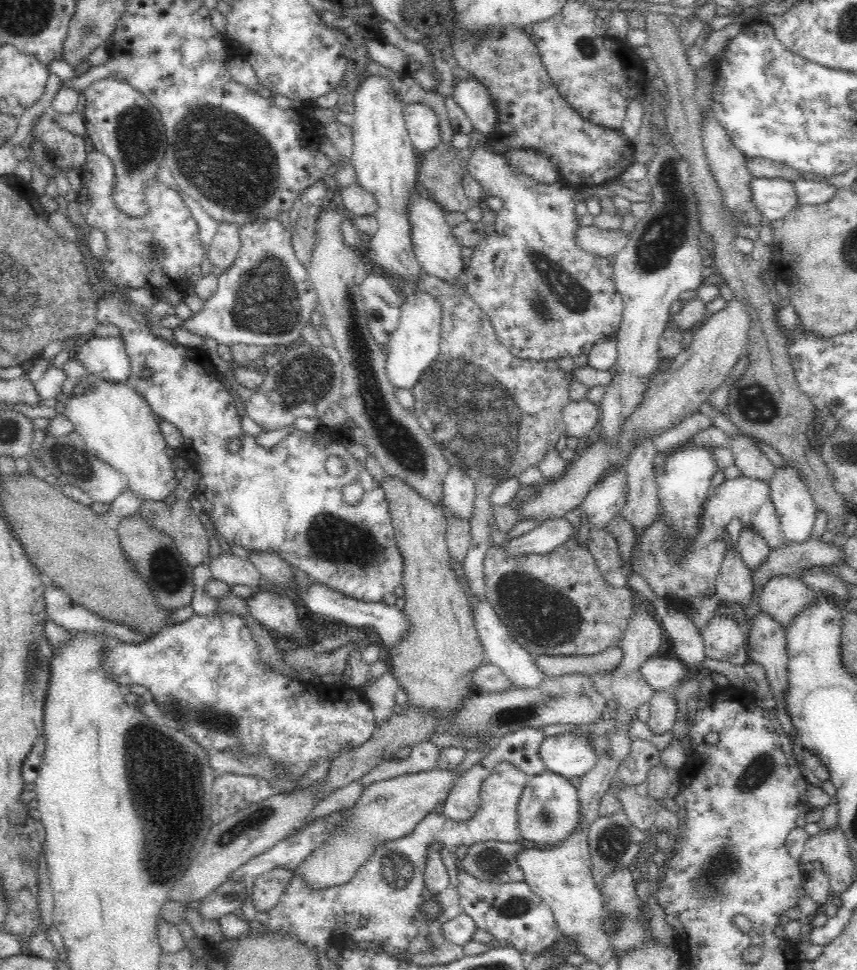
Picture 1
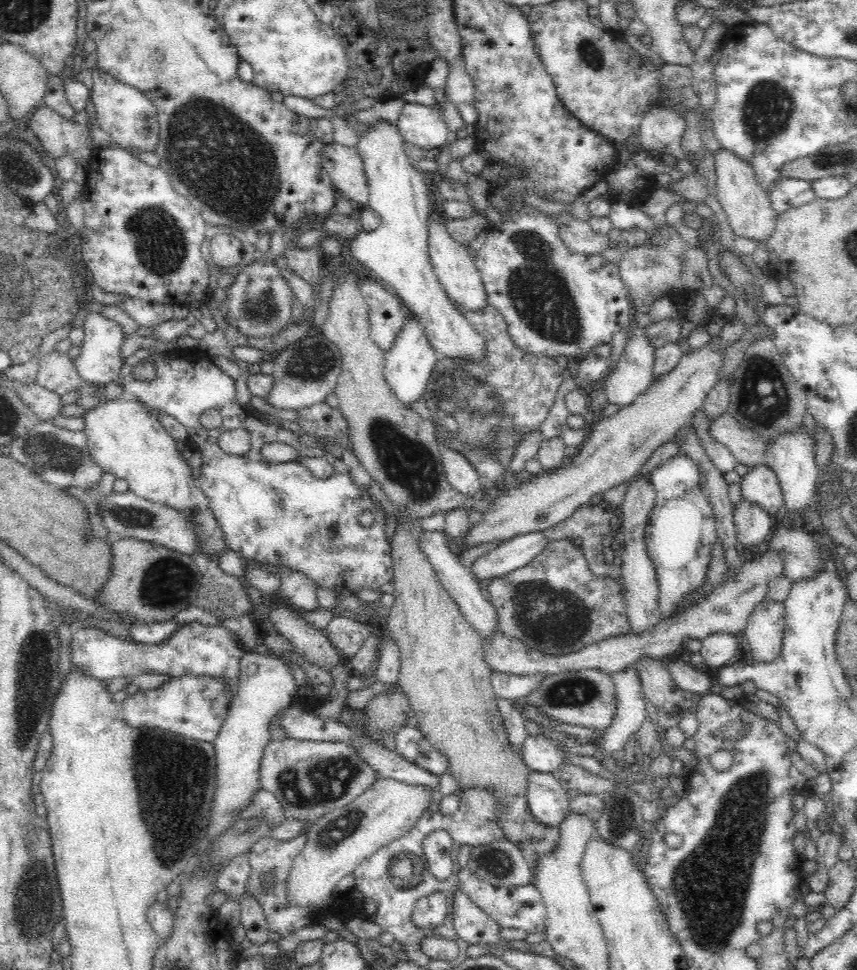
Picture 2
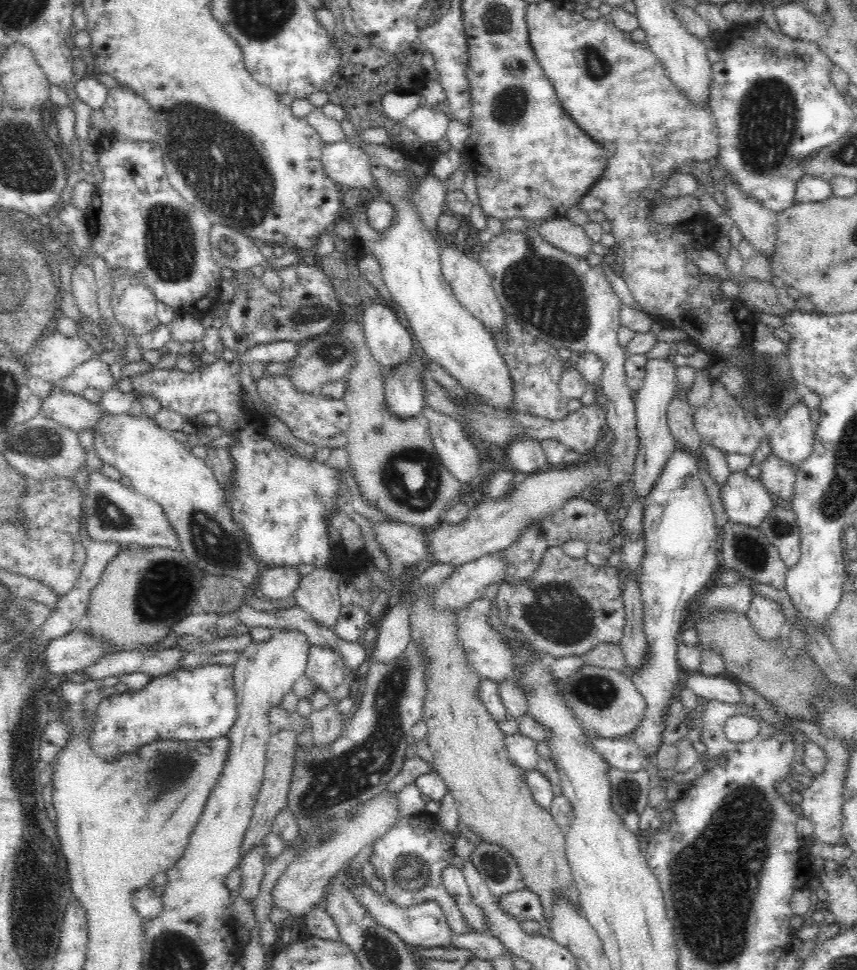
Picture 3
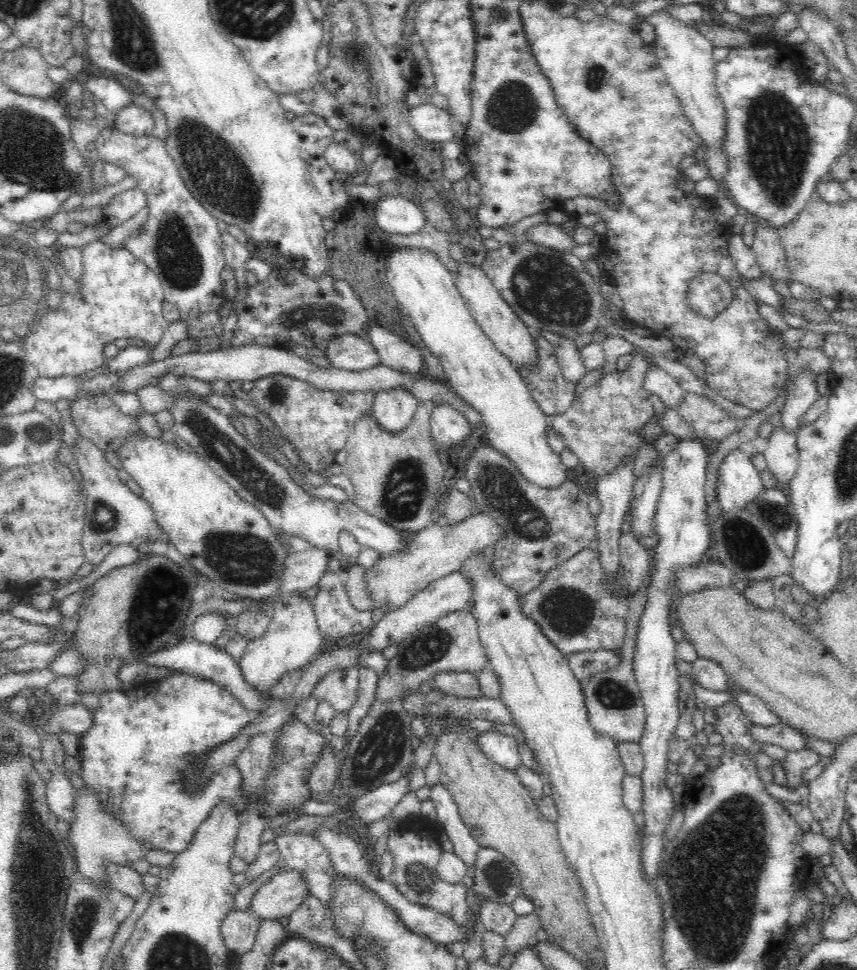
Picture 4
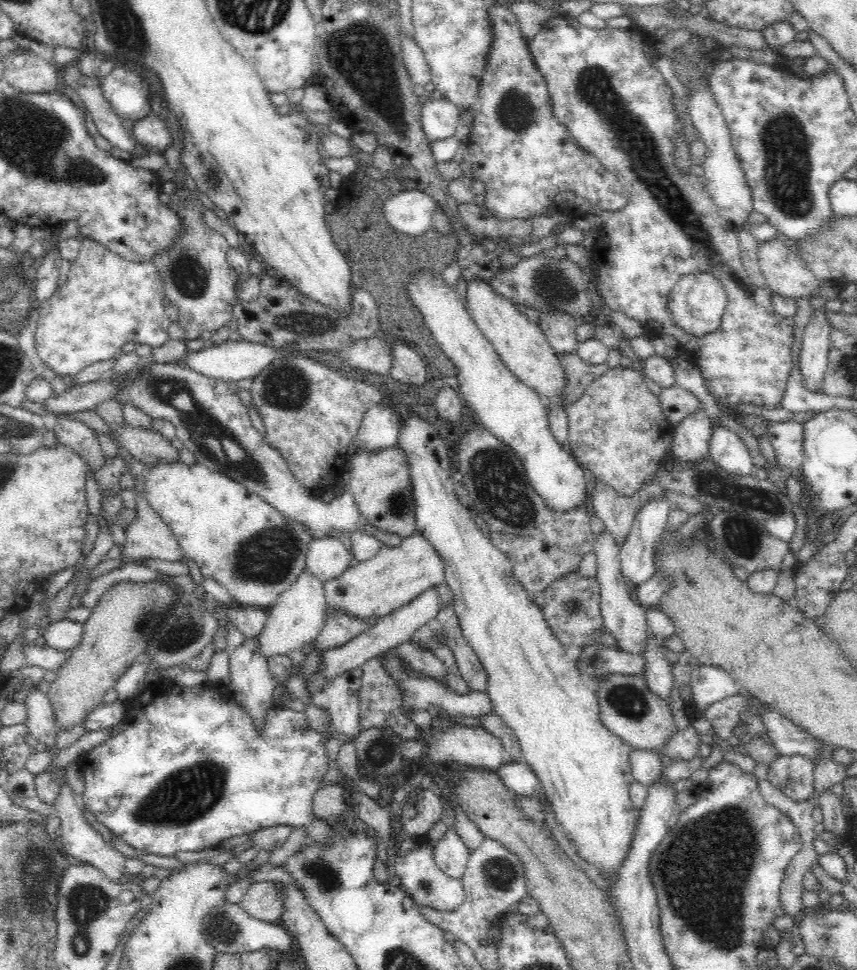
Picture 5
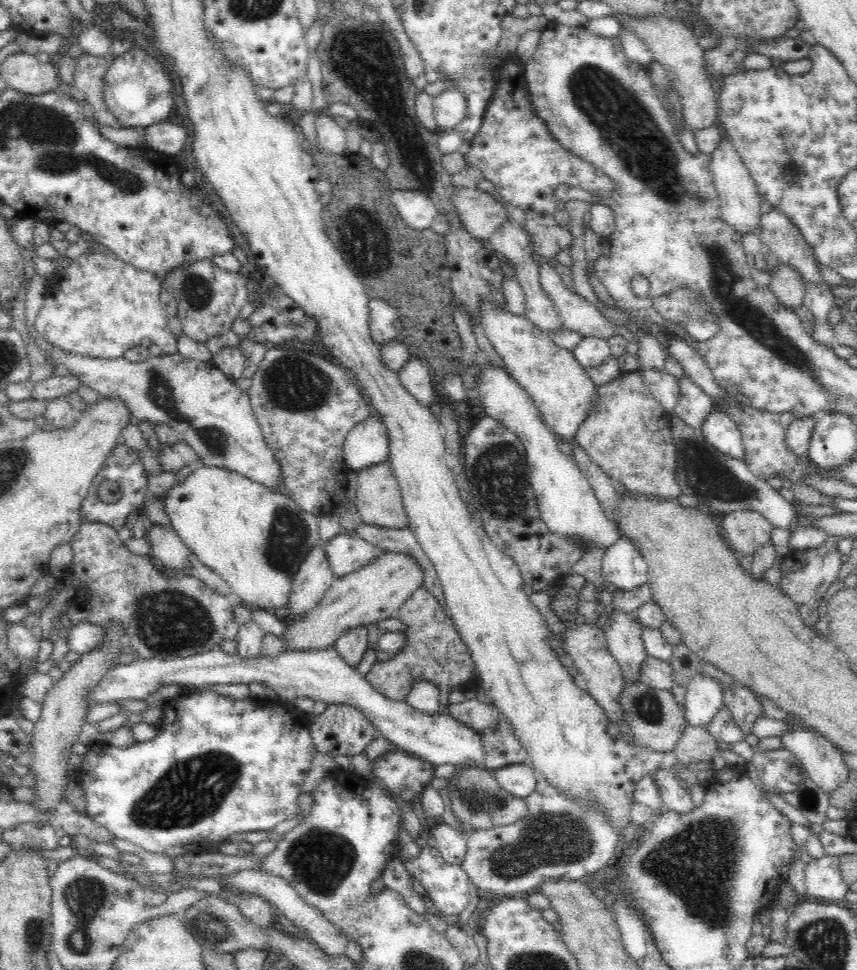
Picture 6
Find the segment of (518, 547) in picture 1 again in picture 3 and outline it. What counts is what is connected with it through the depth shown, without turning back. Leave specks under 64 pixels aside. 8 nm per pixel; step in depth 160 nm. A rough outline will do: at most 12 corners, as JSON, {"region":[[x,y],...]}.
{"region":[[500,552],[456,568],[437,586],[435,608],[459,611],[504,581]]}

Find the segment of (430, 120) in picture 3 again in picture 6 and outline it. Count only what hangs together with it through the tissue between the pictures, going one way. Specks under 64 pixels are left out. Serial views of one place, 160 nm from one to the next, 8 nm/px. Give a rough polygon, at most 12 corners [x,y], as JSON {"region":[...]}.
{"region":[[458,89],[433,96],[438,134],[461,122],[466,97]]}

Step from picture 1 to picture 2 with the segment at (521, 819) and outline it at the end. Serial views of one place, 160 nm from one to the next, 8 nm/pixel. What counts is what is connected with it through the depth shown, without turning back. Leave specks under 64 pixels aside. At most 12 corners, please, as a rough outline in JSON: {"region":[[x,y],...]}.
{"region":[[530,772],[530,815],[559,828],[570,814],[567,790],[552,773]]}

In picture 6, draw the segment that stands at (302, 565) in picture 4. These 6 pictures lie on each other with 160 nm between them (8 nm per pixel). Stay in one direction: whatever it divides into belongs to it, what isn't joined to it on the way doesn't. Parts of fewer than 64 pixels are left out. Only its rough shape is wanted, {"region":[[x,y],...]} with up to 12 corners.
{"region":[[341,532],[322,542],[337,577],[358,571],[382,548]]}

